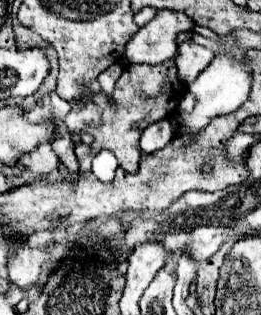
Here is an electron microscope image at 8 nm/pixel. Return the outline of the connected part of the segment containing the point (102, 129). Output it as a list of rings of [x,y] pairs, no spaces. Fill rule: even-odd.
[[[174,59],[160,65],[144,65],[144,63],[128,65],[116,83],[112,103],[108,103],[106,97],[100,93],[96,101],[92,101],[92,105],[84,105],[84,109],[72,109],[66,115],[66,127],[70,129],[70,133],[88,131],[90,135],[94,135],[94,143],[90,147],[86,145],[76,147],[76,159],[78,159],[80,171],[90,173],[90,163],[96,157],[96,153],[102,149],[108,149],[116,155],[122,169],[130,169],[130,173],[136,173],[138,163],[140,163],[138,141],[140,141],[142,131],[148,127],[148,121],[152,125],[174,113],[180,101],[180,87],[184,93],[186,87],[176,75]],[[142,95],[146,95],[146,101],[142,99]]]

